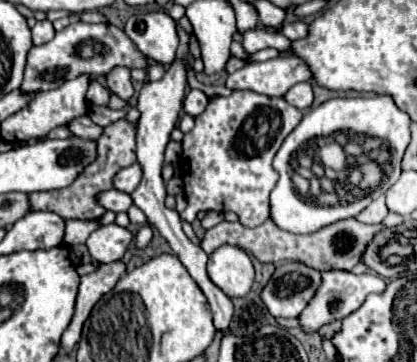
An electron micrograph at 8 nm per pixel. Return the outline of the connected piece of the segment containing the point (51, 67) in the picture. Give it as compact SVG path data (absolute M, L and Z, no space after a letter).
M71 21L63 31L57 31L55 37L49 43L33 45L27 53L27 65L25 65L25 77L21 83L21 93L39 93L49 91L55 87L61 87L67 79L79 77L81 73L89 73L91 77L107 75L113 67L125 65L125 67L139 67L147 69L147 59L137 51L133 41L117 27L113 25L93 25L93 23L81 23Z

